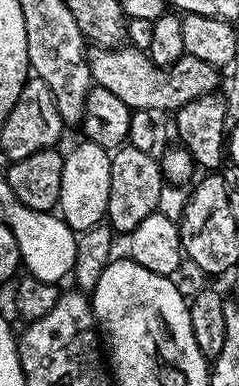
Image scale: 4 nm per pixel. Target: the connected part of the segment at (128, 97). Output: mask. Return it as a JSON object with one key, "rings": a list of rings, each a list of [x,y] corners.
{"rings":[[[130,44],[118,48],[96,46],[87,50],[87,63],[91,69],[92,83],[101,88],[109,88],[113,96],[125,100],[125,104],[132,110],[180,110],[189,100],[197,100],[197,96],[214,94],[220,89],[220,67],[209,64],[197,56],[182,56],[166,68],[156,66],[146,49]]]}

